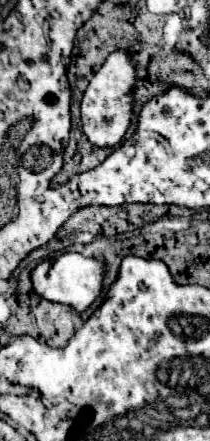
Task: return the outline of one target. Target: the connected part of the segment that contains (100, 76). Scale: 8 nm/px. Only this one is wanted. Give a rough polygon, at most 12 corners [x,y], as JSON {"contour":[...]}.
{"contour":[[120,48],[82,96],[82,128],[98,148],[132,122],[138,66]]}

